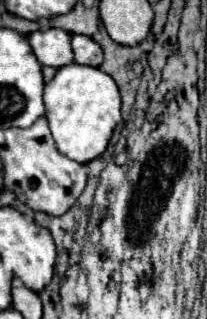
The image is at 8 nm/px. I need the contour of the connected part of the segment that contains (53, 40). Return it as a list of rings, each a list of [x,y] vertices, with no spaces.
[[[48,29],[48,31],[34,31],[28,35],[32,51],[42,65],[50,67],[64,67],[74,61],[74,53],[70,47],[70,33],[64,29]]]

